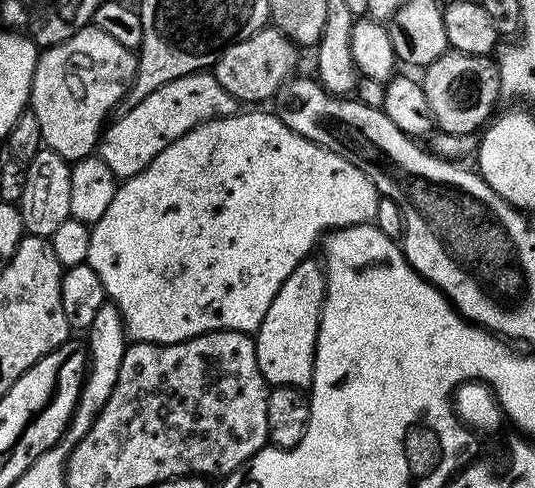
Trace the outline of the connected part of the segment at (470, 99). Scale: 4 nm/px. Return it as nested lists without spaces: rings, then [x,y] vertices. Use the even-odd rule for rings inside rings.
[[[450,49],[440,59],[425,66],[421,96],[428,99],[428,107],[434,116],[434,124],[443,134],[464,137],[479,132],[491,120],[490,112],[500,101],[502,80],[498,74],[498,62],[493,56],[468,55]]]

